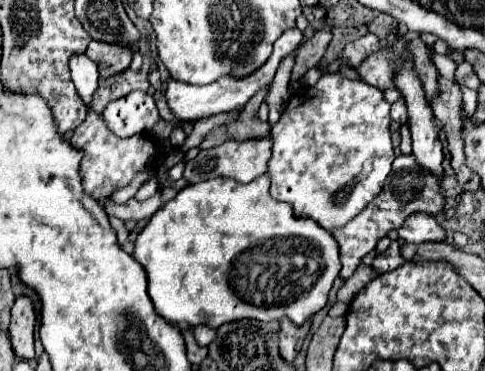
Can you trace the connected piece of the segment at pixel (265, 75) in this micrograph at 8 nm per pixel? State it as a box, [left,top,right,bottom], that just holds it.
[167,27,303,121]

